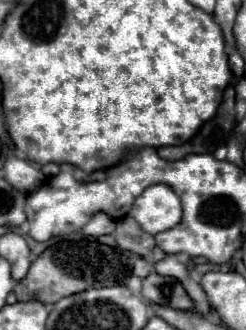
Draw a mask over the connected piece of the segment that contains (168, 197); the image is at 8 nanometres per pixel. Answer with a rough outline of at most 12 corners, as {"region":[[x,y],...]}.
{"region":[[164,184],[148,186],[130,216],[148,234],[174,228],[180,198]]}

